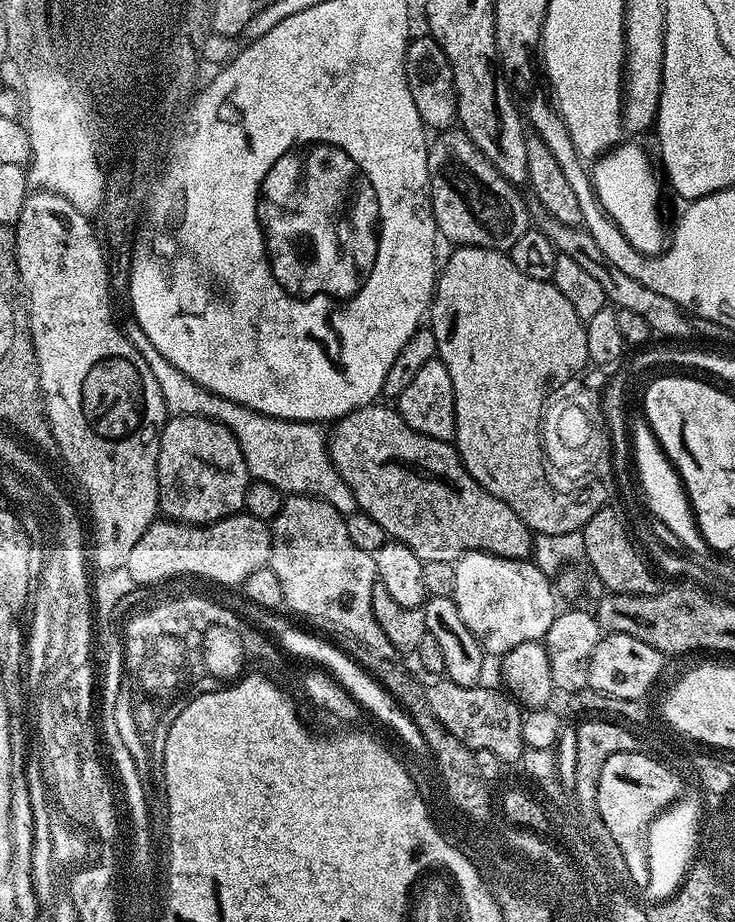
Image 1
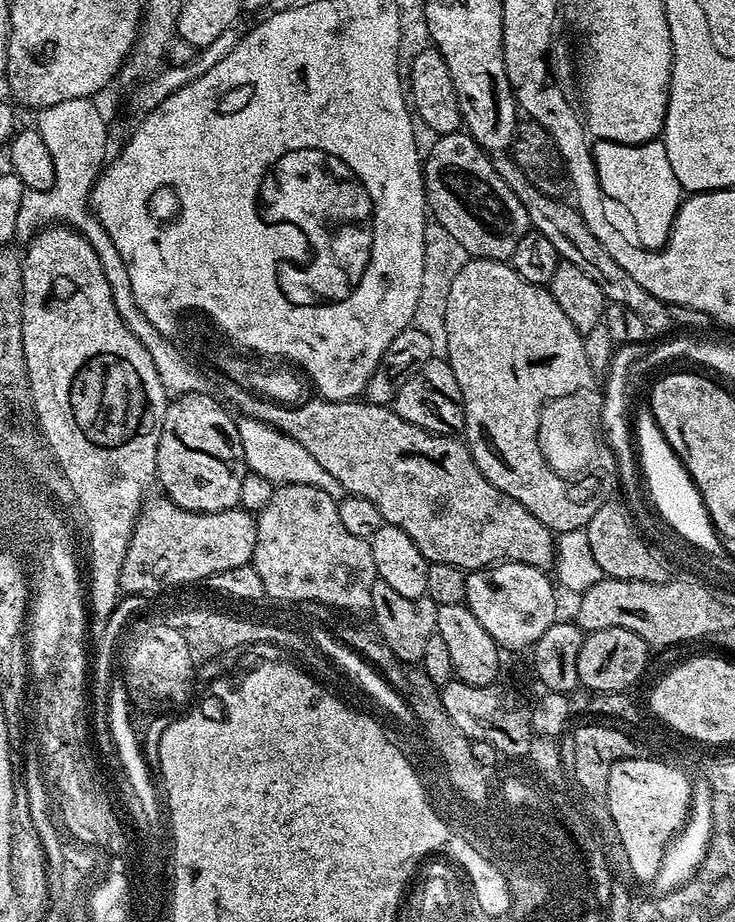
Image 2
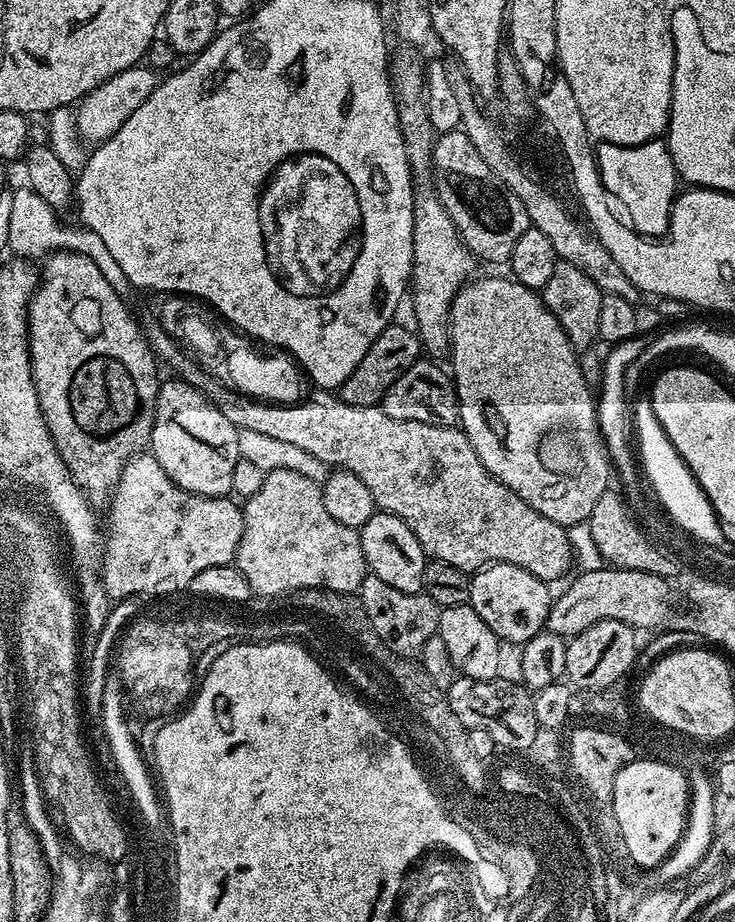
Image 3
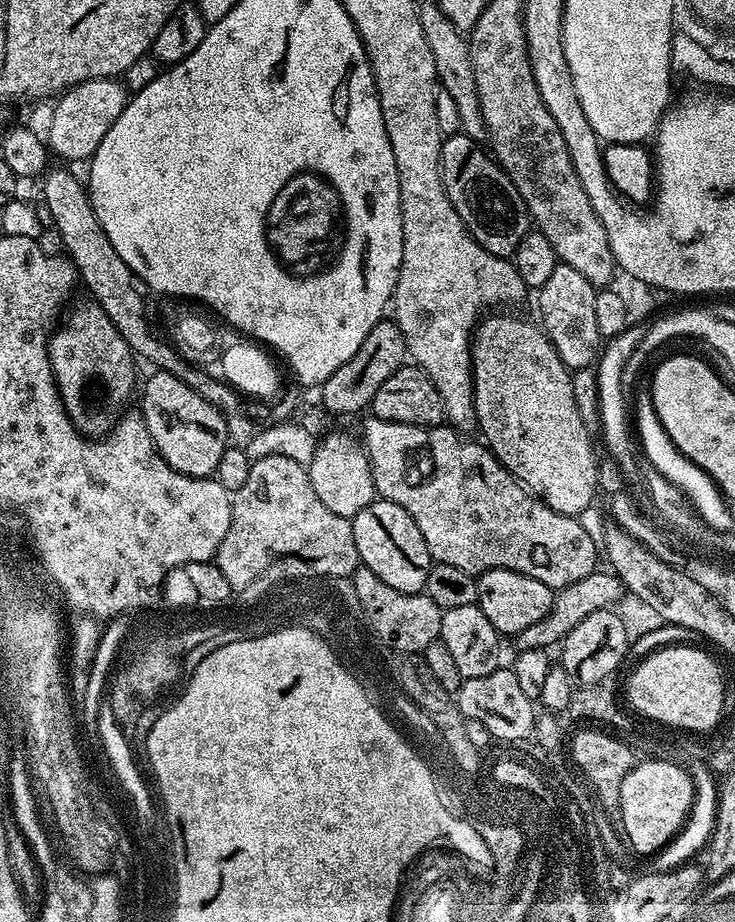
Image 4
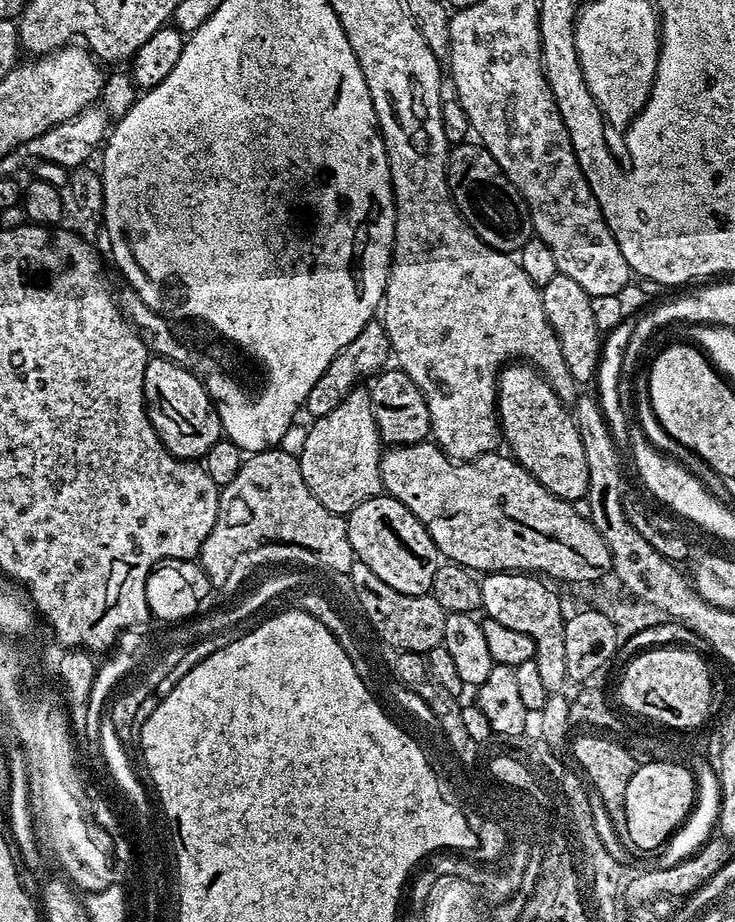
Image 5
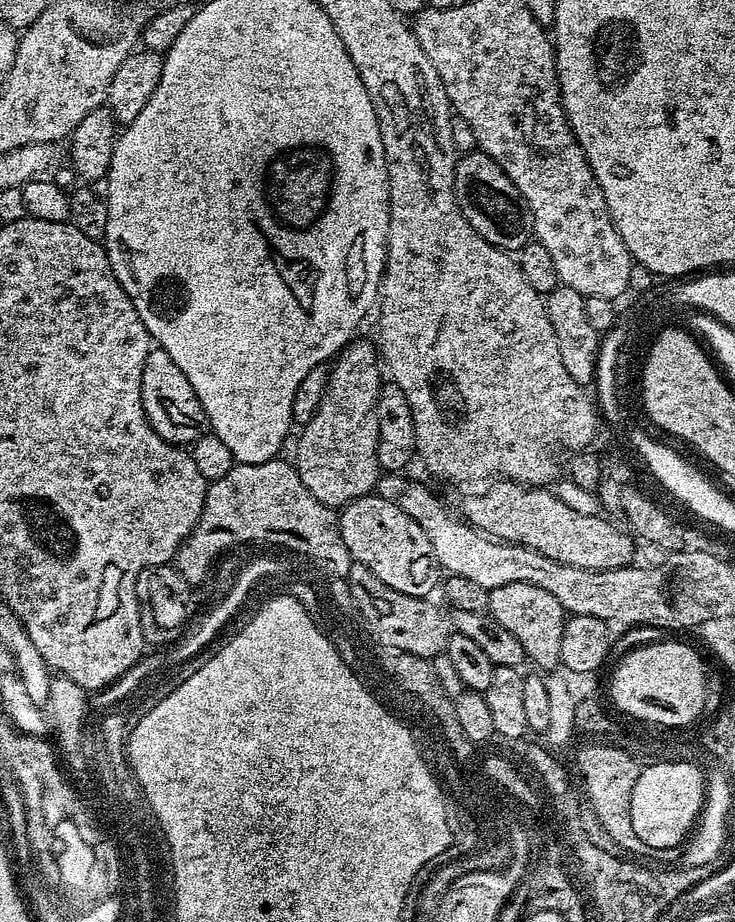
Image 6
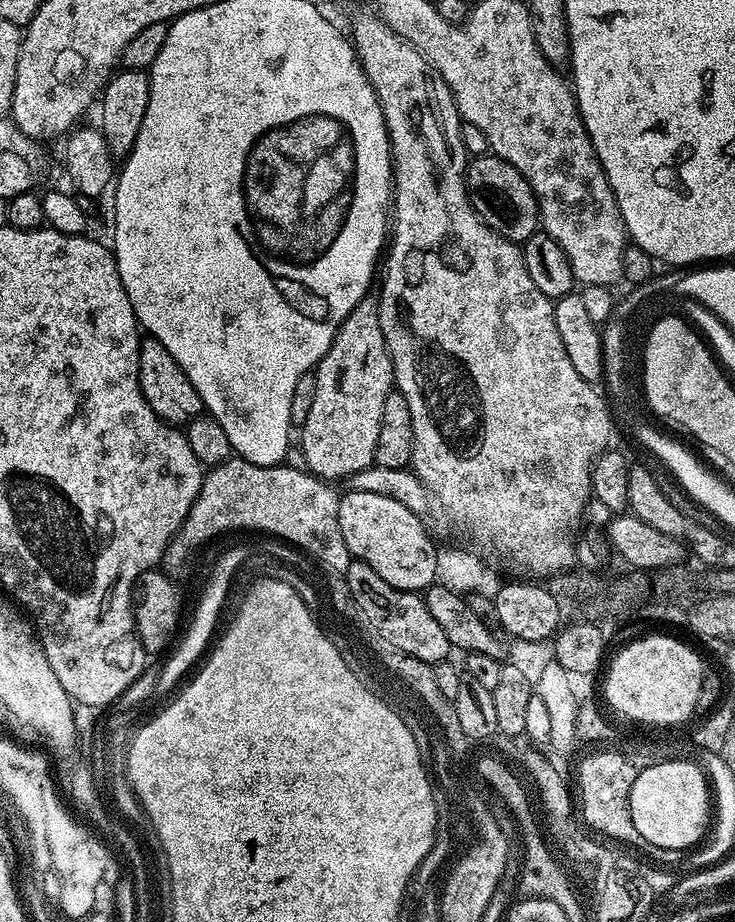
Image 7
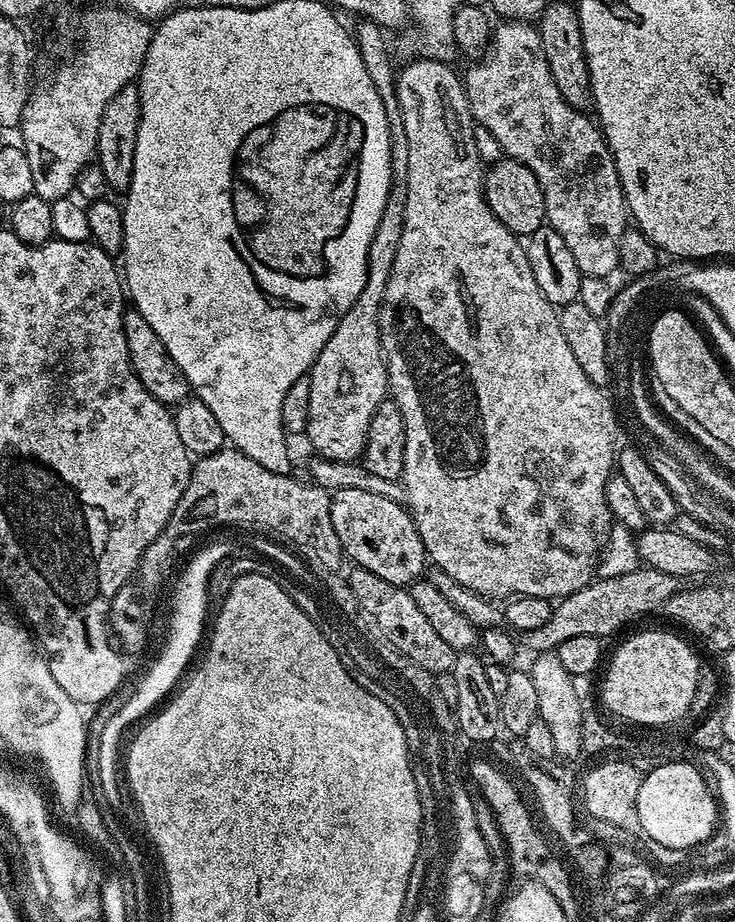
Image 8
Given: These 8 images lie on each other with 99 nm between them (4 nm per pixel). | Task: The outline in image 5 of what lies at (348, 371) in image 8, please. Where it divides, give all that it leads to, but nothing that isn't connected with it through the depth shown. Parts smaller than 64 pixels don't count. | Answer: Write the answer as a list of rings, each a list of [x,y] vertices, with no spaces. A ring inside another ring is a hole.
[[[357,386],[330,414],[311,421],[306,434],[306,446],[298,457],[302,478],[310,486],[310,494],[326,506],[326,510],[347,517],[362,502],[381,495],[384,483],[380,473],[382,441],[374,422],[374,410],[367,387]]]

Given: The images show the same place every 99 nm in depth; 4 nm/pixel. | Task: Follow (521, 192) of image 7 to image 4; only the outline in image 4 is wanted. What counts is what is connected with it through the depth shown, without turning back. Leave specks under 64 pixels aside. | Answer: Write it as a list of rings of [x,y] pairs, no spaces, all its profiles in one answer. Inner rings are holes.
[[[466,135],[447,137],[440,145],[440,176],[454,210],[458,210],[458,218],[462,218],[470,235],[490,254],[508,258],[530,230],[528,208],[504,169],[480,148],[483,147]]]

